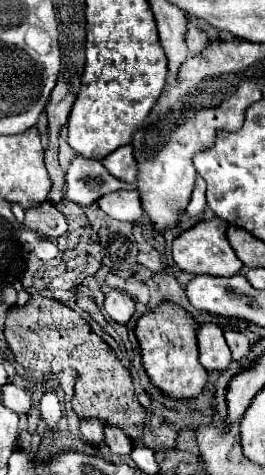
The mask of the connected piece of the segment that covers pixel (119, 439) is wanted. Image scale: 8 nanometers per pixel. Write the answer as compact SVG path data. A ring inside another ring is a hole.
M105 426L105 446L119 456L129 456L133 450L133 442L117 426Z

